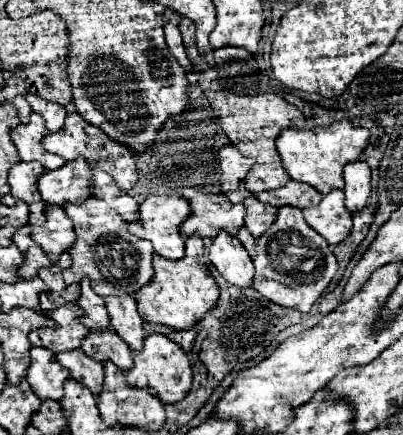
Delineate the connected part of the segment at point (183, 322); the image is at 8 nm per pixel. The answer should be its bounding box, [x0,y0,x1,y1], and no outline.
[136,237,218,329]

